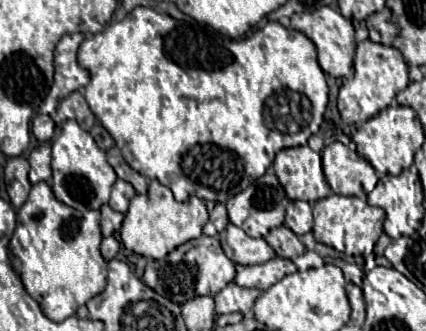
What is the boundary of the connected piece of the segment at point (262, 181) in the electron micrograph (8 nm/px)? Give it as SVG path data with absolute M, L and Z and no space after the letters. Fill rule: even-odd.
M268 169L248 189L244 189L236 197L228 199L228 203L226 203L228 219L236 227L244 229L246 235L250 235L250 237L264 237L272 227L280 227L284 223L284 213L286 213L288 199L286 199L284 189L280 187L280 183L274 183L274 181L278 181L278 177L276 177L274 169Z

